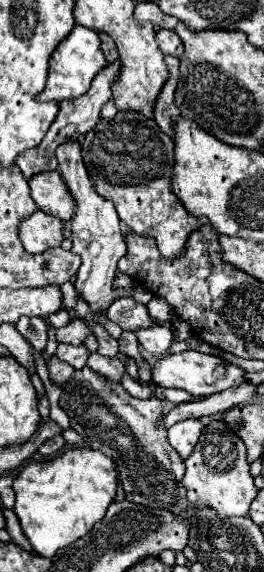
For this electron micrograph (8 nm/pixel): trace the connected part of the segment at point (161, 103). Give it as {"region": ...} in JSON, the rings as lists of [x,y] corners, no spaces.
{"region":[[[166,55],[164,61],[166,61],[166,67],[168,67],[170,77],[164,83],[164,89],[160,91],[160,97],[156,99],[156,105],[154,105],[154,121],[158,123],[158,127],[160,127],[162,133],[168,133],[172,137],[174,135],[172,121],[176,121],[180,117],[180,111],[174,105],[174,89],[176,89],[176,83],[178,83],[178,59]]]}

